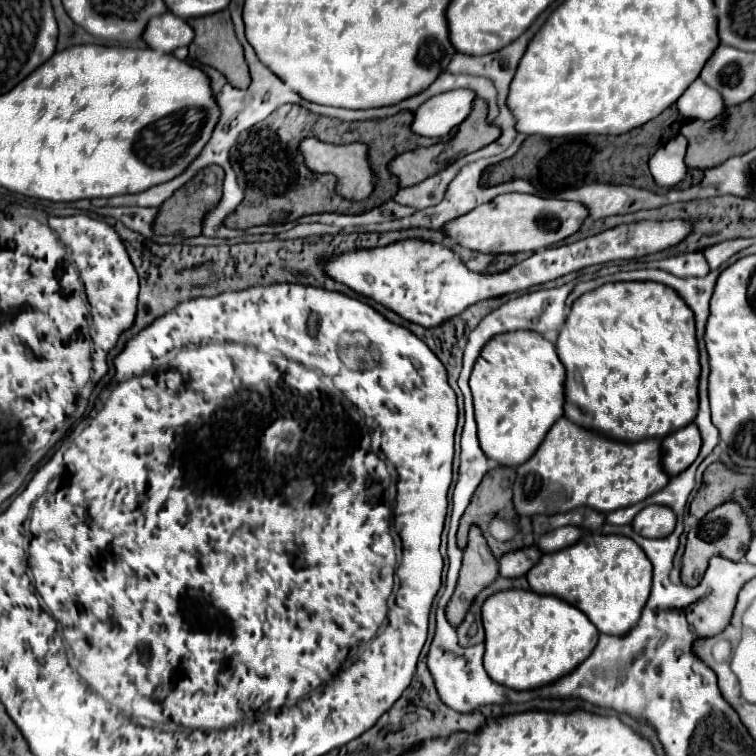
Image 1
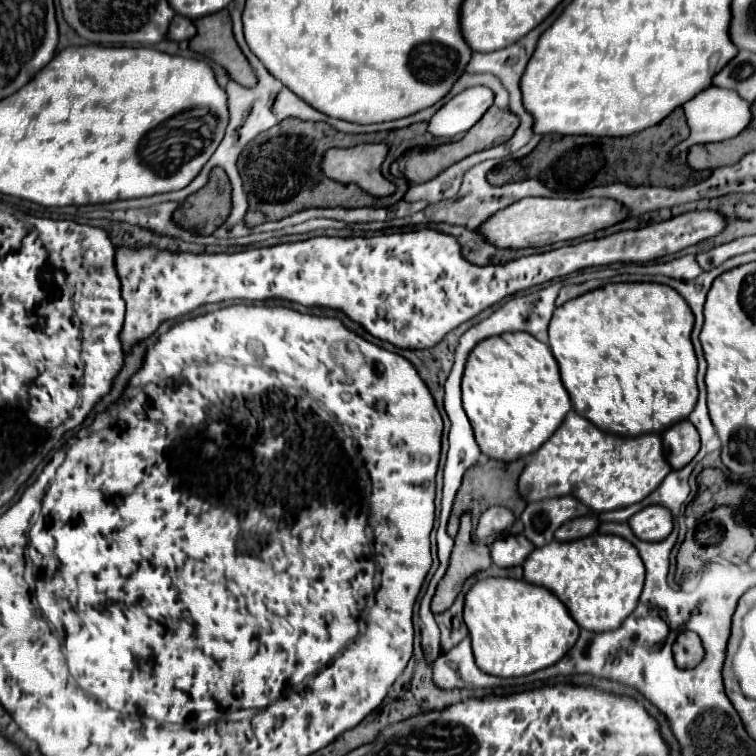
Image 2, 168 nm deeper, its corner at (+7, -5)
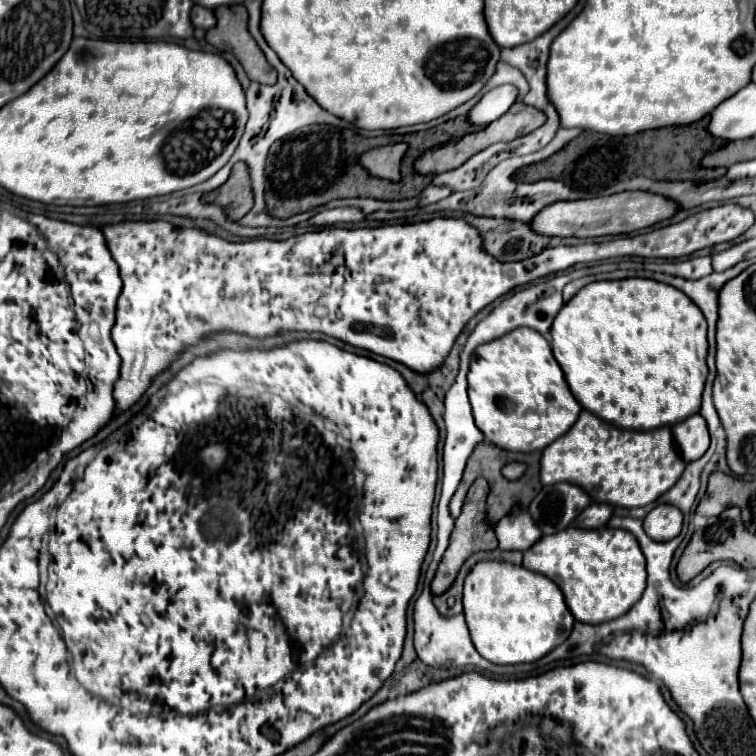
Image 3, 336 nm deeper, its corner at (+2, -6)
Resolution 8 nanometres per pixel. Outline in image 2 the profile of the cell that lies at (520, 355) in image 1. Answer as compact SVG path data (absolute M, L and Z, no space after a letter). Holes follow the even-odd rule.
M530 333L494 335L472 349L462 377L462 403L480 451L506 463L532 455L572 409L550 347Z

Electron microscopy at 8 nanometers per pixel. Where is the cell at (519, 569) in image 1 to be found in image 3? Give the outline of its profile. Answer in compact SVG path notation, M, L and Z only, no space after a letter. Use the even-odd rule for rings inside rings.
M515 506L495 524L495 534L503 550L527 550L543 536L539 528L535 528L535 520L531 520L527 508L521 506Z

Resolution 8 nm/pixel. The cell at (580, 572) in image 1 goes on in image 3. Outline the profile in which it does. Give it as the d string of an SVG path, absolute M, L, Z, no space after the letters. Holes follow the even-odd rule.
M567 528L555 536L541 536L527 552L523 566L551 578L563 592L575 620L585 624L609 622L623 616L645 590L645 556L627 530Z

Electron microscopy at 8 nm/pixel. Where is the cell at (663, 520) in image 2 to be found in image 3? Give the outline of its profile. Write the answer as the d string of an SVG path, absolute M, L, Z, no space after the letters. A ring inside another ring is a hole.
M659 504L643 520L643 528L647 536L657 542L673 540L681 532L681 526L683 526L681 510L669 504Z

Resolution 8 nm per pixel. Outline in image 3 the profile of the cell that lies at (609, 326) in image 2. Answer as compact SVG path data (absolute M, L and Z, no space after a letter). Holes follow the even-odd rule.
M625 278L625 280L603 280L603 282L591 282L585 288L581 288L569 302L563 304L563 308L559 310L553 326L551 326L551 348L553 354L561 366L561 370L565 372L567 384L573 392L573 396L577 398L577 402L593 412L595 416L599 416L605 422L611 422L619 428L629 428L629 430L653 430L653 428L661 428L661 426L673 426L679 420L685 420L687 416L693 416L699 412L701 408L701 394L705 388L705 380L707 380L707 322L703 312L693 304L691 298L687 298L681 290L667 286L663 282L657 280L647 280L647 278Z

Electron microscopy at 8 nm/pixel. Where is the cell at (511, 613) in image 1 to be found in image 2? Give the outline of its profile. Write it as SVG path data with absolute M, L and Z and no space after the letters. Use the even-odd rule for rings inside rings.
M482 579L478 581L466 595L464 603L464 623L470 631L472 639L472 649L476 663L482 671L494 677L522 677L530 675L534 671L552 667L574 647L580 635L578 623L572 619L572 615L566 611L566 607L560 603L560 599L536 585L528 585L526 581L516 581L516 579Z

